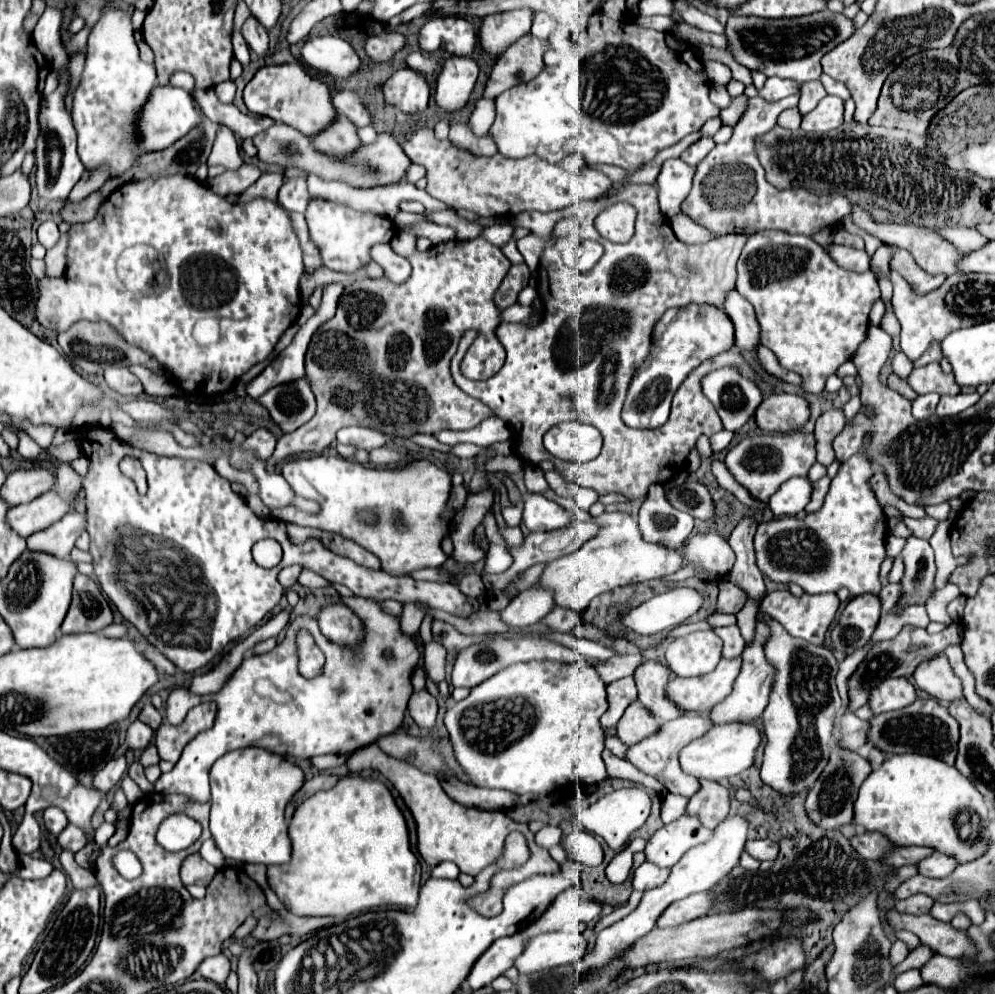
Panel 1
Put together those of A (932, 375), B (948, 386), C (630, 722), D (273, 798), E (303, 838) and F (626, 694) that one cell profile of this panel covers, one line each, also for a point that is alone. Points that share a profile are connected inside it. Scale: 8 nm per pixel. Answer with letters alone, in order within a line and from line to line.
A B
C
D
E
F

